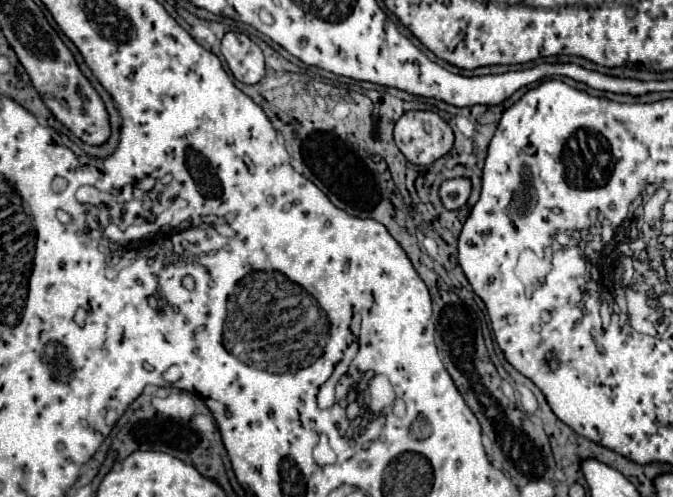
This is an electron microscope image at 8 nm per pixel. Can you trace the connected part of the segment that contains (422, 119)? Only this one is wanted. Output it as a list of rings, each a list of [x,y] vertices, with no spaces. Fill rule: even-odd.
[[[408,111],[396,121],[394,141],[410,163],[428,165],[452,149],[454,135],[436,113]]]

